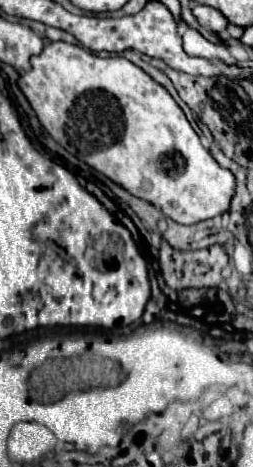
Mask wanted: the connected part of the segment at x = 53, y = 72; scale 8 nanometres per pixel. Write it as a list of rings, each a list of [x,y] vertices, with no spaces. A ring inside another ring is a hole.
[[[50,42],[48,46],[44,46],[42,54],[34,56],[30,62],[32,70],[22,74],[18,84],[34,112],[38,110],[40,124],[64,150],[68,150],[94,170],[102,172],[136,198],[158,206],[168,218],[178,224],[196,224],[228,212],[230,200],[234,196],[232,172],[222,168],[212,158],[176,100],[142,68],[122,56],[100,58],[84,50],[82,46],[66,42]]]

